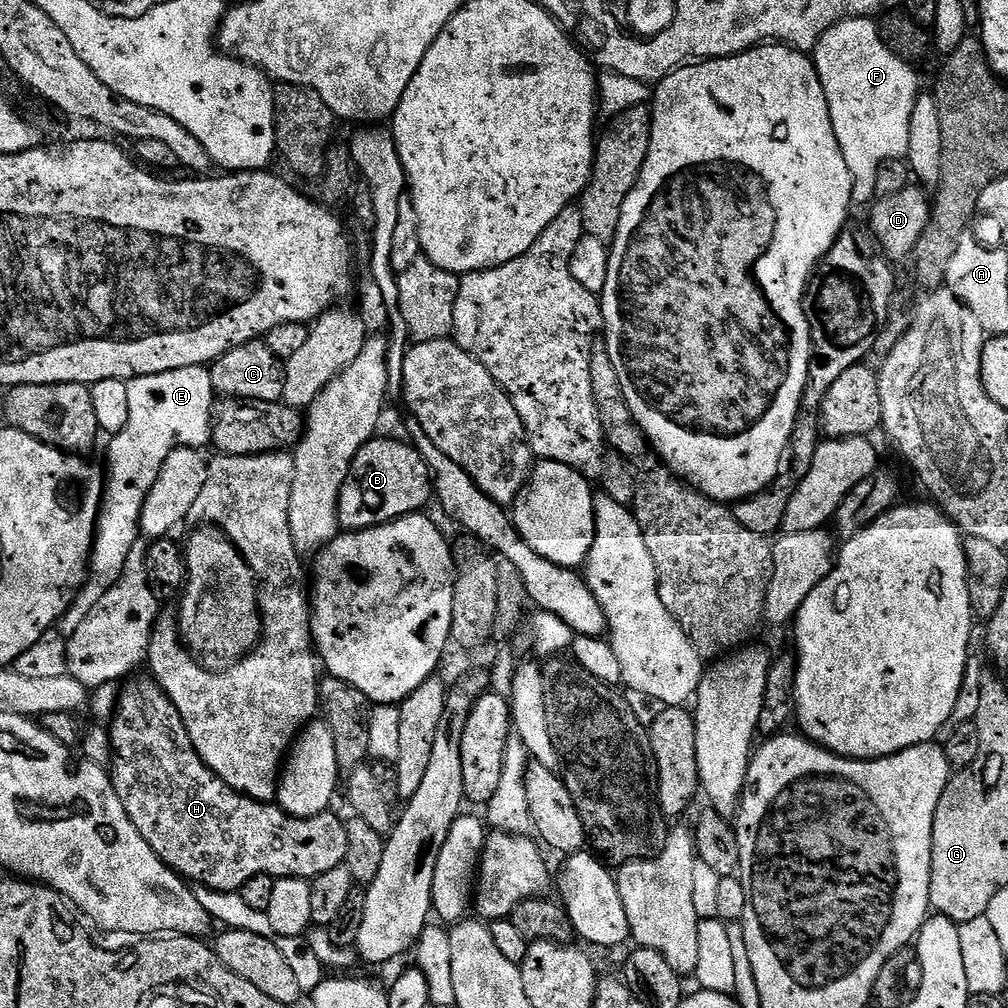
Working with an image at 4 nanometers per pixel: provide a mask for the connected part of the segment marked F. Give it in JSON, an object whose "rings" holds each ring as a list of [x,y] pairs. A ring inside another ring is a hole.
{"rings":[[[862,16],[838,21],[816,44],[814,63],[824,87],[840,152],[853,177],[857,181],[871,181],[881,166],[892,162],[888,160],[903,161],[910,146],[910,118],[914,114],[914,102],[921,88],[916,81],[916,72],[911,68],[913,65],[896,56],[883,44],[877,21]]]}

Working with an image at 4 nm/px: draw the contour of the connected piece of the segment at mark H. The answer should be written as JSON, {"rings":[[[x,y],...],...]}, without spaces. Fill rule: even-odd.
{"rings":[[[132,678],[123,685],[110,733],[114,764],[121,772],[118,791],[124,808],[161,862],[185,881],[199,882],[213,892],[223,893],[239,890],[255,876],[295,877],[311,882],[326,874],[326,870],[334,870],[334,866],[344,863],[346,834],[335,811],[329,810],[321,816],[290,816],[275,803],[252,800],[235,792],[205,766],[168,695],[155,679],[146,678]]]}

